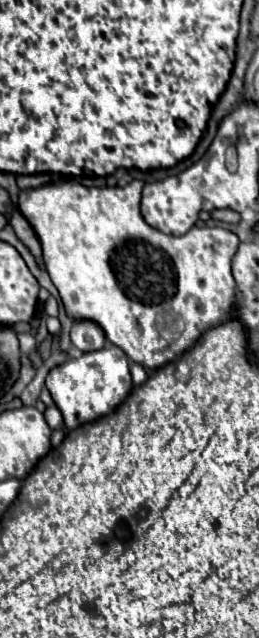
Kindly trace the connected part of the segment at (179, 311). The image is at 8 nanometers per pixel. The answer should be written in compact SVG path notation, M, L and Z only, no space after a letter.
M52 177L50 183L44 183L40 187L32 187L32 189L24 189L18 195L18 209L20 213L26 217L26 221L32 225L34 233L40 239L42 251L44 251L44 263L48 269L48 275L52 277L54 285L60 291L60 297L64 301L64 307L68 311L68 315L72 319L92 319L96 321L104 333L106 339L112 341L116 347L120 347L130 361L136 361L140 365L144 365L146 369L158 369L162 365L166 365L168 361L176 359L178 355L182 355L188 347L192 347L196 343L196 339L210 327L220 325L224 321L230 319L232 307L234 307L234 297L236 297L236 283L232 277L232 257L236 253L238 247L238 237L226 229L220 227L192 227L188 233L174 237L174 235L166 235L154 227L150 227L142 215L140 215L140 193L142 193L144 183L142 181L132 181L126 187L84 187L80 185L76 179L64 179L64 177Z

